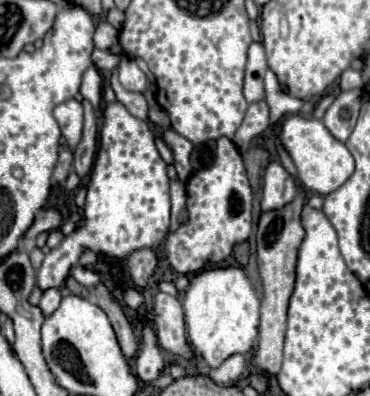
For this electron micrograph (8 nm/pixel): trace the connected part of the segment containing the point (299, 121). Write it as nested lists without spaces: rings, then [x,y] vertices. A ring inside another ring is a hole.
[[[302,115],[284,117],[280,121],[278,137],[282,141],[282,147],[292,157],[292,161],[298,169],[300,183],[308,191],[316,191],[318,195],[328,195],[328,193],[336,191],[336,187],[340,187],[344,181],[348,181],[348,177],[354,171],[354,159],[352,159],[350,151],[346,149],[346,145],[340,143],[338,139],[332,139],[332,135],[324,127],[324,123],[314,117],[308,117],[308,119],[304,119]]]

